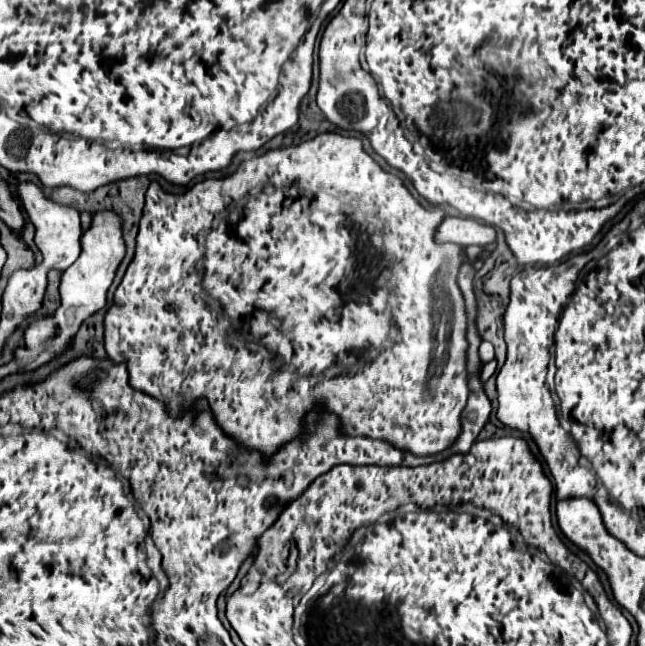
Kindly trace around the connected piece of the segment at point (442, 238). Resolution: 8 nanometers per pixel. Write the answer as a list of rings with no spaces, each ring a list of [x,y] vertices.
[[[446,217],[436,229],[436,243],[456,243],[462,247],[468,245],[490,245],[496,237],[494,227],[478,223],[474,219]]]

